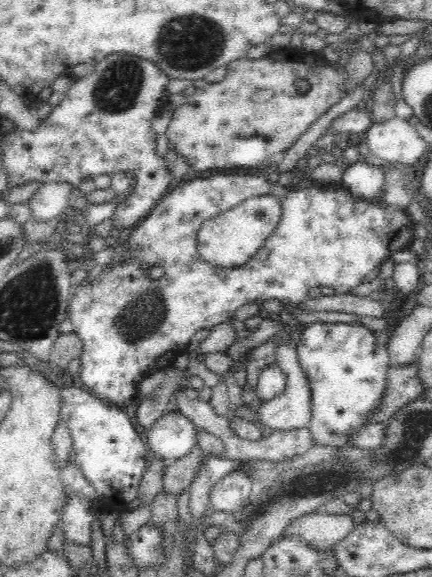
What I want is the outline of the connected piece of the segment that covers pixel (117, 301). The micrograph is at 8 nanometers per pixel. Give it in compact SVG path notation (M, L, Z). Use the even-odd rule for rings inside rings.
M216 174L216 176L210 176L209 178L194 178L184 182L182 186L173 186L172 190L167 194L150 210L148 217L145 217L135 228L131 228L124 233L121 239L122 244L126 244L128 251L132 251L132 257L130 262L120 265L120 263L114 263L109 265L92 265L87 277L81 282L81 285L77 287L73 297L70 300L68 306L68 318L70 319L74 330L72 333L78 335L80 341L82 341L82 352L79 356L80 360L80 374L79 379L88 388L88 391L92 392L100 400L108 401L109 403L117 404L119 407L125 407L128 404L130 398L133 396L134 390L138 387L138 384L144 380L145 377L153 374L155 371L164 370L174 364L176 358L187 351L187 347L190 342L190 338L202 329L210 329L215 325L222 322L229 321L235 312L242 308L246 303L260 304L265 300L279 300L281 304L298 305L304 298L308 296L308 290L312 286L330 286L336 294L346 294L351 290L354 290L360 284L368 281L366 276L380 264L380 262L386 261L388 256L392 255L398 250L403 250L407 247L415 247L416 240L414 235L414 223L410 220L410 216L406 212L406 208L385 208L385 203L382 202L382 197L374 202L368 200L361 200L358 196L351 194L348 190L344 189L341 184L326 184L319 183L318 185L306 188L306 190L294 190L291 187L279 186L277 182L269 182L266 176L256 176L256 174ZM264 194L270 194L276 196L282 206L282 216L273 234L264 242L264 245L256 252L256 255L248 262L245 262L242 266L231 266L230 268L213 266L206 262L199 256L197 250L197 235L200 231L202 223L214 216L218 216L238 204L242 204L244 200L252 198L254 196L263 196ZM152 266L162 266L164 268L164 277L158 281L153 281L148 277L149 269Z

